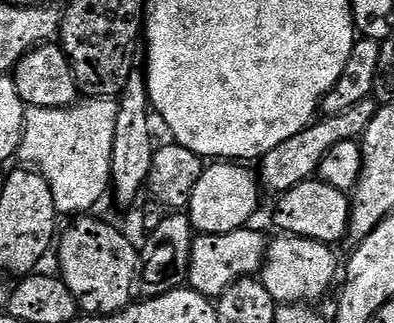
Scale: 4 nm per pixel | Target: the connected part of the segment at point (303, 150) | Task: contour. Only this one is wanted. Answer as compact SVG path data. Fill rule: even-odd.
M369 99L358 103L358 107L350 107L350 111L342 111L342 115L324 117L313 120L298 135L290 135L286 143L278 143L274 151L265 153L259 158L258 180L265 190L273 189L276 195L285 193L294 188L298 183L313 180L317 176L320 164L331 152L331 148L342 143L343 140L356 141L363 138L366 127L374 119L378 105L375 100Z

